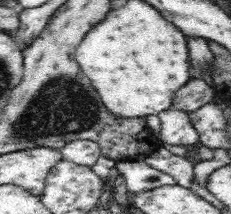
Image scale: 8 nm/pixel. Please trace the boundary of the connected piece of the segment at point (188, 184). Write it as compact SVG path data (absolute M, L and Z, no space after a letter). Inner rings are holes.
M161 145L147 157L144 157L144 160L151 167L174 177L175 183L183 185L183 187L189 190L191 188L195 189L197 184L193 174L195 159L192 156L175 155Z

